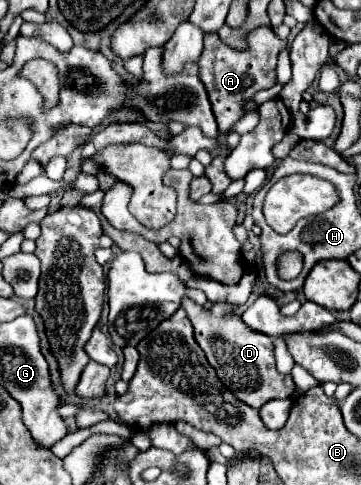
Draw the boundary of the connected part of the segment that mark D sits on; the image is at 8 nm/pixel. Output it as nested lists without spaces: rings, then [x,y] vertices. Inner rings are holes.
[[[185,298],[181,306],[185,308],[195,328],[197,344],[203,348],[219,380],[237,396],[237,400],[241,400],[243,404],[249,404],[255,410],[261,410],[261,406],[267,404],[269,400],[283,400],[293,396],[295,392],[293,378],[279,374],[275,368],[273,340],[245,326],[241,318],[225,318],[225,314],[231,312],[235,306],[213,304],[209,310],[205,310],[203,306],[195,304],[191,298]]]

